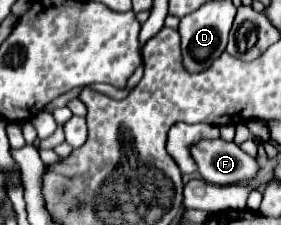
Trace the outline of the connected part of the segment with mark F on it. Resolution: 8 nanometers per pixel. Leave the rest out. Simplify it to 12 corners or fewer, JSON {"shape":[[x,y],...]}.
{"shape":[[222,139],[200,141],[192,157],[214,185],[250,183],[252,155]]}

